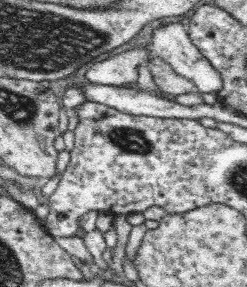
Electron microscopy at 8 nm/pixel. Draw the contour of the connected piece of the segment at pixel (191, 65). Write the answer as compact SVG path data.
M167 23L153 30L148 46L152 56L171 65L178 74L191 80L200 92L218 92L222 88L220 73L194 47L189 34L179 23Z

